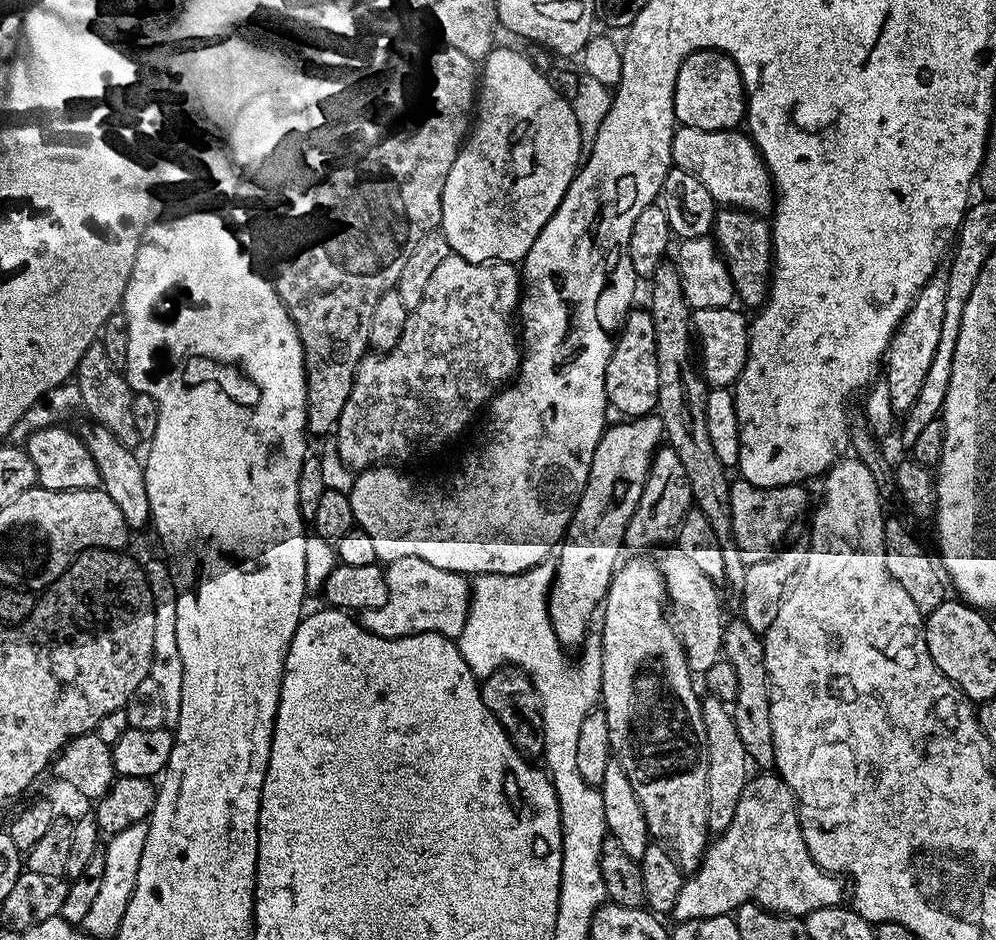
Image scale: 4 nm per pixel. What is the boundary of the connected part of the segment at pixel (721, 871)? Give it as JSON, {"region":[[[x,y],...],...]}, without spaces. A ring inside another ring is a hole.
{"region":[[[778,774],[756,775],[749,779],[748,785],[742,790],[742,798],[738,798],[734,822],[730,822],[730,826],[726,826],[726,830],[709,843],[702,862],[685,879],[682,891],[678,893],[678,902],[674,902],[674,910],[670,913],[673,921],[726,916],[735,913],[739,904],[750,903],[760,905],[765,912],[803,918],[814,910],[835,908],[843,901],[840,900],[843,896],[845,899],[845,885],[843,888],[839,884],[841,881],[833,873],[818,867],[810,850],[806,850],[796,796],[790,786],[786,786],[786,782]]]}

